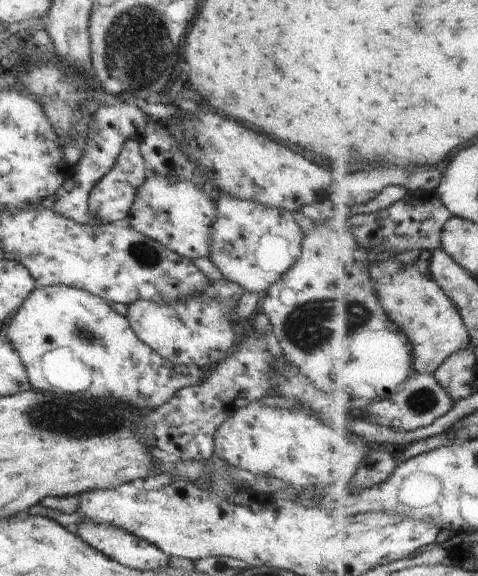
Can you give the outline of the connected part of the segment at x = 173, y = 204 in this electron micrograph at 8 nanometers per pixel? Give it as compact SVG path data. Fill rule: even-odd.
M148 173L128 211L128 228L156 240L172 252L193 261L210 252L209 232L216 220L217 206L210 197L190 181L165 179Z

